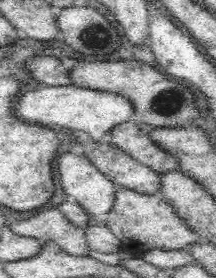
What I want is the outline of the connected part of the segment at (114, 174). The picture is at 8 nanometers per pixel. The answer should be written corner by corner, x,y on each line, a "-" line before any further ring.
72,131
72,134
85,146
85,156
114,183
142,193
158,194
161,191
161,173
117,148
108,137
95,141
87,131

